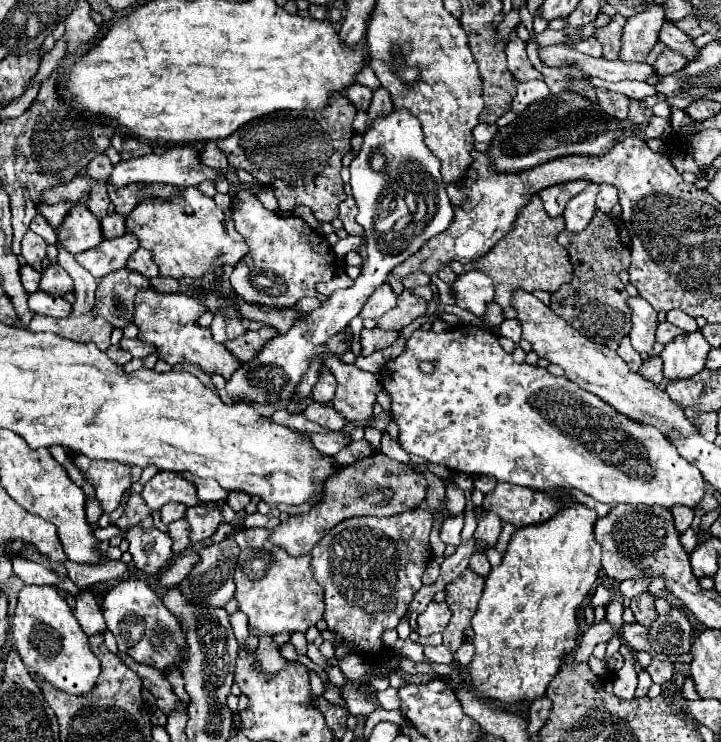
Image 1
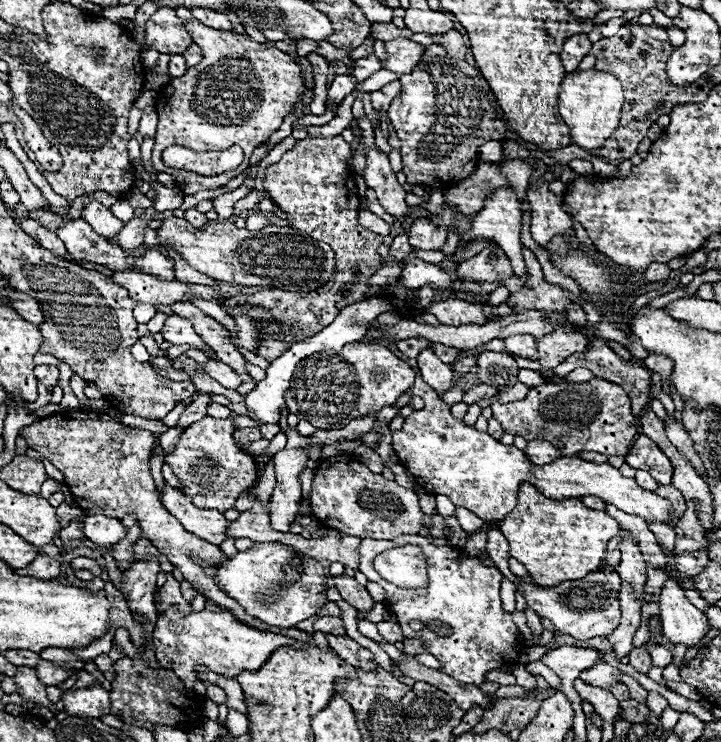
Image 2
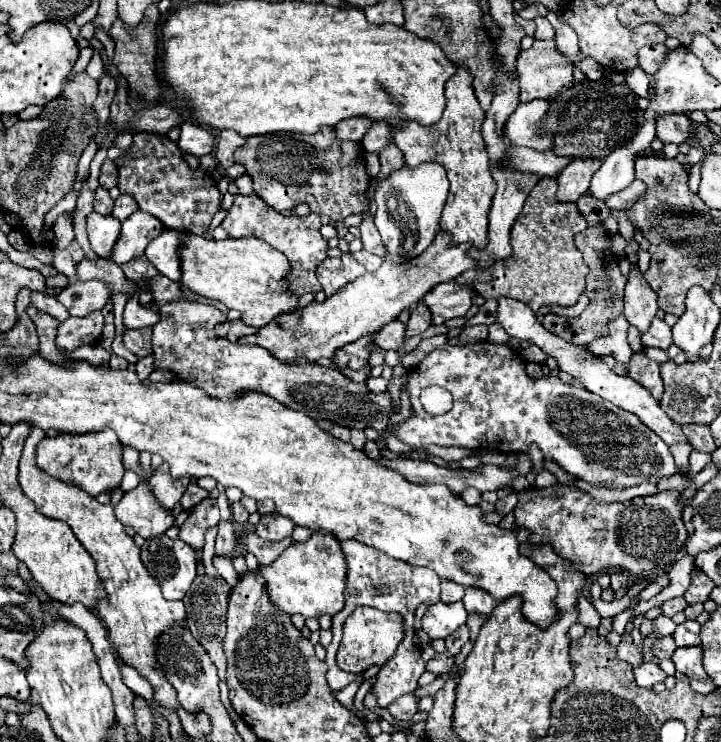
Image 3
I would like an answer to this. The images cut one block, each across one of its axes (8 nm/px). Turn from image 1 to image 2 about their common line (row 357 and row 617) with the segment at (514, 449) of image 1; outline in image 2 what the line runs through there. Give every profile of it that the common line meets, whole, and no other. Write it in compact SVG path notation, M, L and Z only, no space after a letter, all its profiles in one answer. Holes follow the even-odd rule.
M406 534L394 541L362 538L362 544L360 544L360 568L358 570L368 580L378 582L384 588L384 592L386 592L386 602L384 604L388 606L388 610L392 610L398 616L398 624L404 630L404 636L406 638L422 636L426 652L436 656L442 662L442 672L446 672L448 676L452 676L460 684L480 686L482 682L486 682L486 678L484 678L486 672L502 668L502 666L508 666L508 664L512 664L512 666L518 664L522 638L520 638L520 632L518 632L518 628L516 628L516 624L512 620L512 614L506 614L502 610L502 602L500 602L500 580L502 580L502 574L500 574L498 568L484 566L484 564L480 564L480 560L476 556L468 556L468 554L462 554L462 552L454 550L445 538L434 538L433 541L430 541L429 537L420 534ZM404 544L417 545L422 550L422 556L426 558L426 564L428 564L428 568L426 568L428 570L428 586L426 588L398 588L398 586L394 586L394 584L390 584L386 580L382 580L382 576L376 574L376 570L372 568L372 560L374 560L376 554ZM414 620L418 620L422 624L430 624L432 620L448 624L450 626L450 636L442 638L434 630L430 630L428 626L424 626L422 630L416 632L416 630L410 628L410 622L414 622Z

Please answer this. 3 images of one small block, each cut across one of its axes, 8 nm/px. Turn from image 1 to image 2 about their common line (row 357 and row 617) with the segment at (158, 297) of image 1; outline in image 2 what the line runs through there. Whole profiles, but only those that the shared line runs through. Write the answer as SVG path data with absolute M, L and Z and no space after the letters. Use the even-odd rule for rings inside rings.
M170 606L166 612L158 616L152 632L152 642L156 646L156 660L160 662L160 666L174 670L190 688L200 686L194 672L194 666L198 664L210 666L214 672L224 676L236 676L242 670L260 670L260 666L268 660L270 652L274 652L280 646L288 644L292 648L298 648L302 644L280 634L248 628L246 624L240 624L228 610L182 612L178 610L178 606Z

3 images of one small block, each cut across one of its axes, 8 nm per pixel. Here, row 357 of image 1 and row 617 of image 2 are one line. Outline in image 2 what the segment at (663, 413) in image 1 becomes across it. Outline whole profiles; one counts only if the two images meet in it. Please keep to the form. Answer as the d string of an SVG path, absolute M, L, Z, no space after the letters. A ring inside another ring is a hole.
M590 572L582 580L560 582L558 586L542 588L530 582L530 578L522 578L524 598L528 608L532 608L540 618L548 618L554 624L556 632L564 632L576 640L588 640L596 636L606 636L620 624L620 604L618 604L618 590L620 590L620 576L618 574L604 574Z

